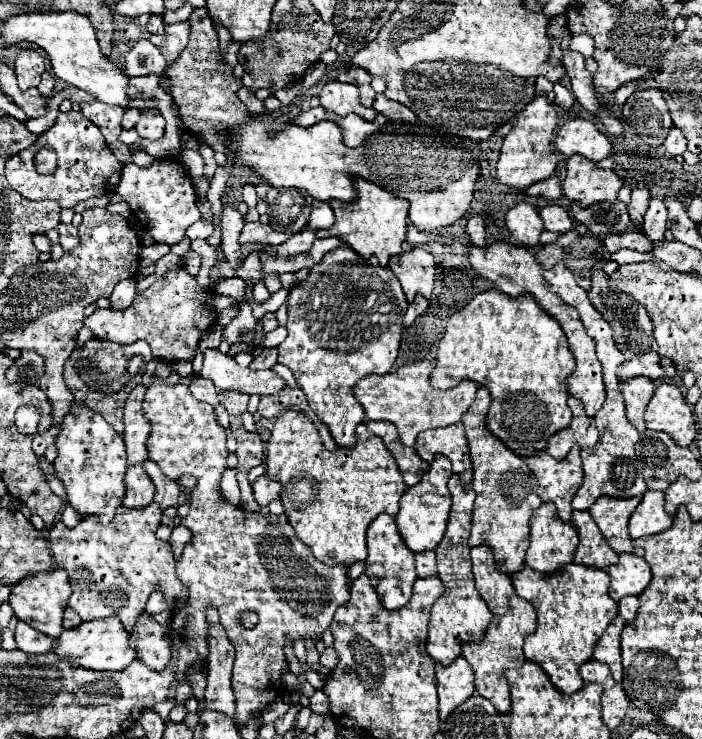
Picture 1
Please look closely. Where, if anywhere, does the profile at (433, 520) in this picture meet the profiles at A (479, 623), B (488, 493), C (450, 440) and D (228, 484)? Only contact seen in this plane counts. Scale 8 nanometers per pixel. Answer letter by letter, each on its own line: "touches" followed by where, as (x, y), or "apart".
A: touches (449, 511)
B: apart
C: touches (448, 460)
D: apart

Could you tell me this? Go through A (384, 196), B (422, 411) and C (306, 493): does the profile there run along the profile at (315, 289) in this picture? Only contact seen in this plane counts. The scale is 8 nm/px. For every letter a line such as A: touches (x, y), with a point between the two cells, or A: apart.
A: touches (355, 252)
B: touches (362, 378)
C: touches (355, 437)

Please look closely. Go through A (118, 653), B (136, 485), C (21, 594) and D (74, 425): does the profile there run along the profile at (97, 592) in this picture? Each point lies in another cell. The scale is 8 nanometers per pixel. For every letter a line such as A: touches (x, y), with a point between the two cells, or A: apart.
A: touches (110, 616)
B: touches (136, 508)
C: touches (68, 582)
D: touches (98, 519)

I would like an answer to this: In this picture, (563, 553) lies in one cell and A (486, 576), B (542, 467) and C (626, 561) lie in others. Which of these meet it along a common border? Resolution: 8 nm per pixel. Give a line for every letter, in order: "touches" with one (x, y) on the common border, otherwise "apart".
A: apart
B: touches (555, 511)
C: apart

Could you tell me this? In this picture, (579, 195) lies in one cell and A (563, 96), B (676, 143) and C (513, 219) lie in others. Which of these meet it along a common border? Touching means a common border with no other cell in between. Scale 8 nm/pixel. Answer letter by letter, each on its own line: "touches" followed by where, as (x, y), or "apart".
A: apart
B: apart
C: apart

